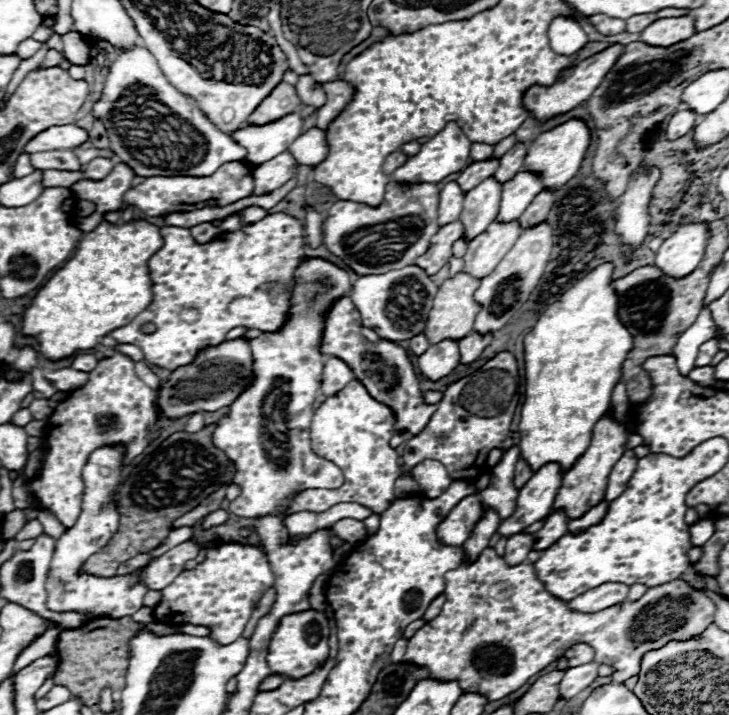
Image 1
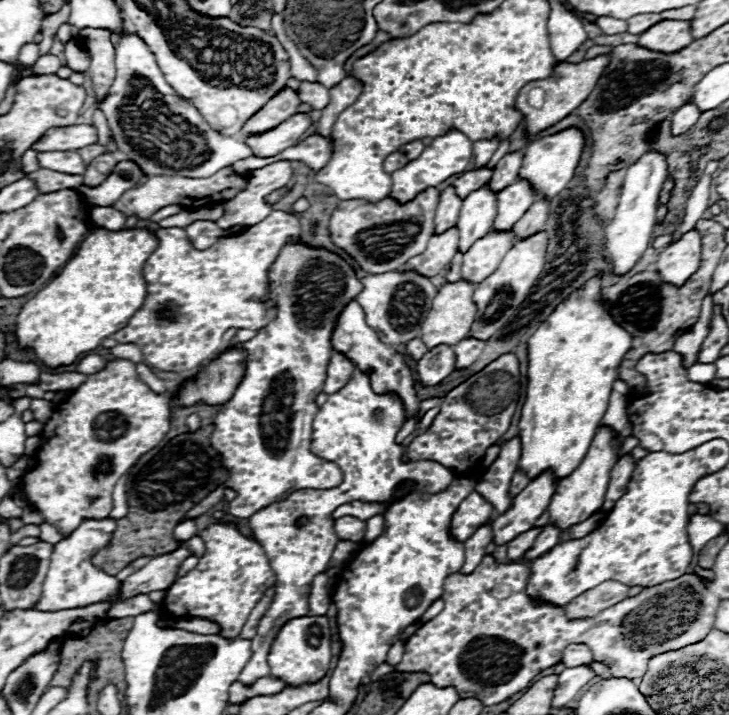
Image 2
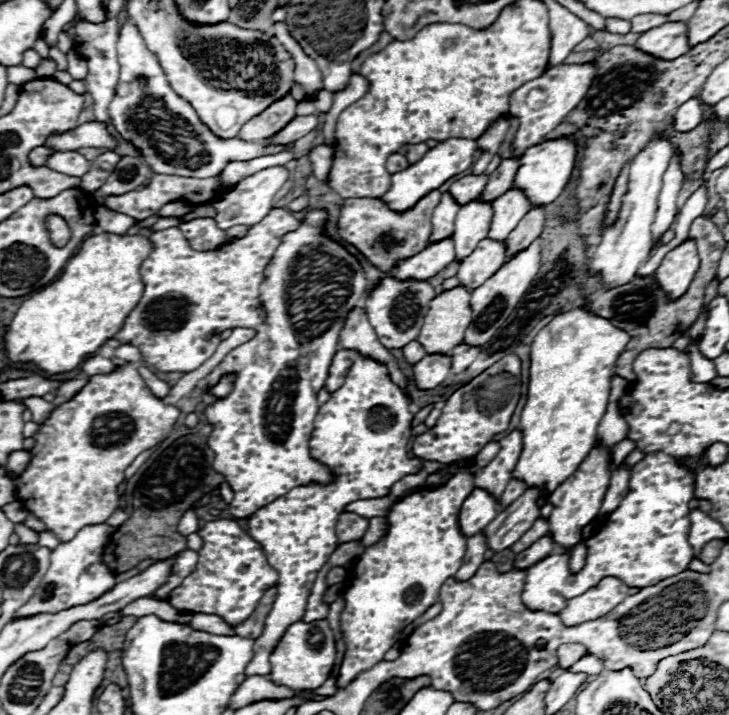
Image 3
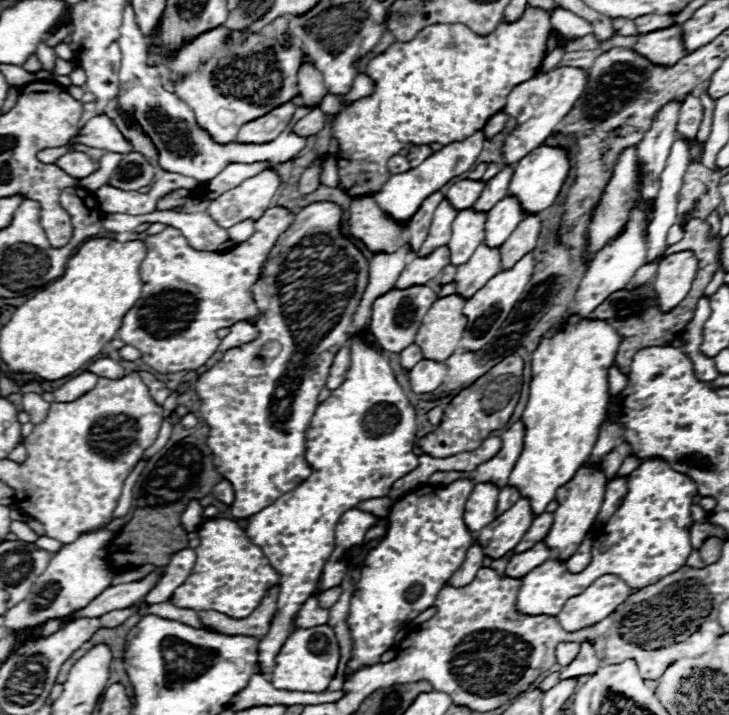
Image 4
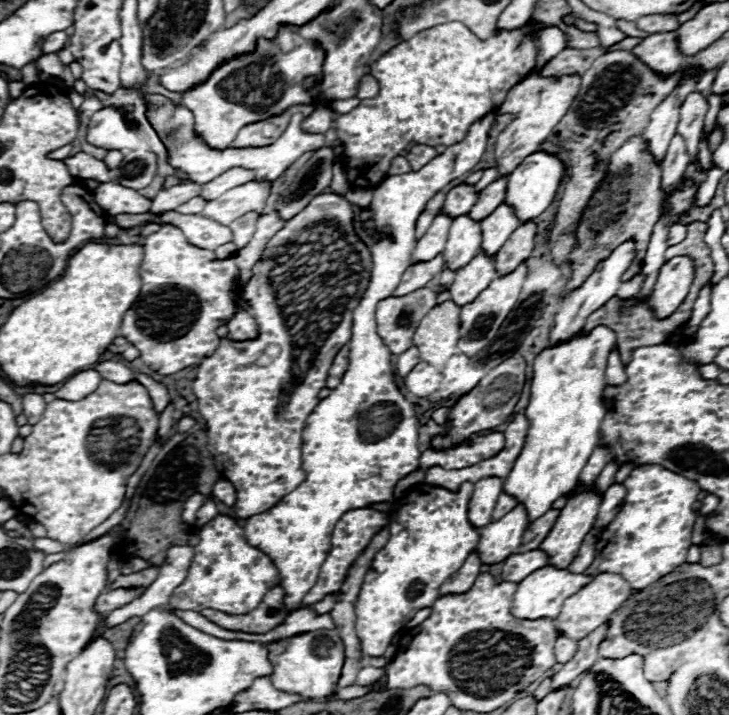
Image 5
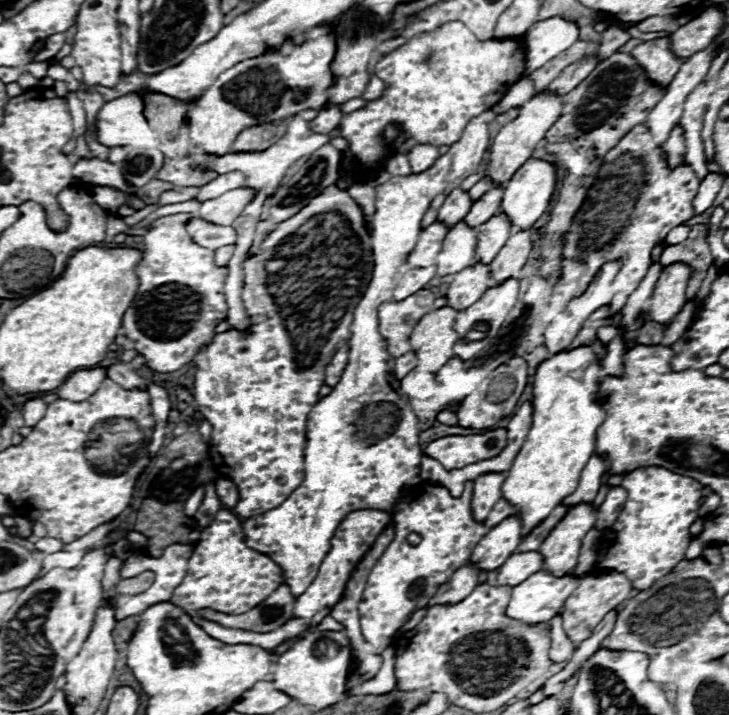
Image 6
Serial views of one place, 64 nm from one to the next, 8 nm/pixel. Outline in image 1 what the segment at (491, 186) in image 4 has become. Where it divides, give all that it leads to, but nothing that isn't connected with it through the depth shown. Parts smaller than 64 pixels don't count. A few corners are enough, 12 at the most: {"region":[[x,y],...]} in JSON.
{"region":[[516,142],[494,172],[498,182],[508,182],[524,168],[526,146]]}

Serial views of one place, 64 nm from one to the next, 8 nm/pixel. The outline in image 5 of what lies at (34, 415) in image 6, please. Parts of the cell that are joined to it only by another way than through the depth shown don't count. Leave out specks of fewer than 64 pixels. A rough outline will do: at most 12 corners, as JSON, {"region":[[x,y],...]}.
{"region":[[40,394],[24,396],[30,426],[42,418],[46,402]]}

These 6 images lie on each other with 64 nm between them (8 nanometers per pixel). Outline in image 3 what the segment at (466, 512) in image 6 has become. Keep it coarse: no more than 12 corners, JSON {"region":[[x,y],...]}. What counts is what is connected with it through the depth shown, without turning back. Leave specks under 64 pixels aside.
{"region":[[458,472],[396,502],[344,590],[338,686],[372,668],[464,562]]}

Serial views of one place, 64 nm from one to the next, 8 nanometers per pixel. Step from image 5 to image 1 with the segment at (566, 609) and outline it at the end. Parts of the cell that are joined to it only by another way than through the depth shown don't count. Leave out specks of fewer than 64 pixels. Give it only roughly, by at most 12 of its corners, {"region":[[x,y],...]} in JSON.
{"region":[[606,582],[570,600],[570,610],[594,614],[624,602],[628,586]]}

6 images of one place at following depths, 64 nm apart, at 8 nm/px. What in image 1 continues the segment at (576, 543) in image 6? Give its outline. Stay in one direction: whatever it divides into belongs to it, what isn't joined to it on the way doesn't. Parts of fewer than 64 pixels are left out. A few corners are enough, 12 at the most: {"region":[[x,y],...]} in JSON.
{"region":[[604,414],[564,474],[554,510],[582,518],[604,500],[626,452],[624,426]]}

